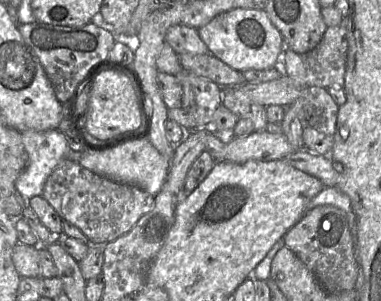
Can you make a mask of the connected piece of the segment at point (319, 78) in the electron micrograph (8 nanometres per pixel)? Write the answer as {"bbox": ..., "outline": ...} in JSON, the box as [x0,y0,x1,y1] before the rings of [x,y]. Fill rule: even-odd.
{"bbox":[284,19,348,88],"outline":[[[346,19],[338,26],[327,27],[320,43],[311,51],[299,54],[287,50],[285,54],[284,74],[302,81],[307,86],[329,88],[333,85],[343,87],[348,53]]]}

